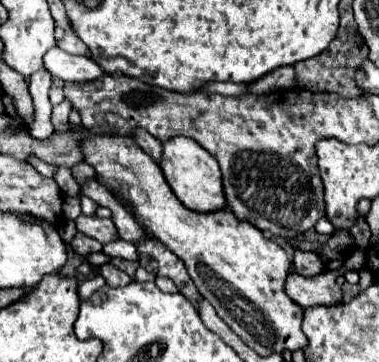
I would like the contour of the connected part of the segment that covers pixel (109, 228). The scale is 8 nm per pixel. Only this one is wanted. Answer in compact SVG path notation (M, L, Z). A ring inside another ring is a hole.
M81 213L75 219L75 225L77 225L79 233L83 233L87 237L93 237L99 243L109 243L109 241L117 239L117 229L115 229L111 219L101 219L97 215L83 215Z

